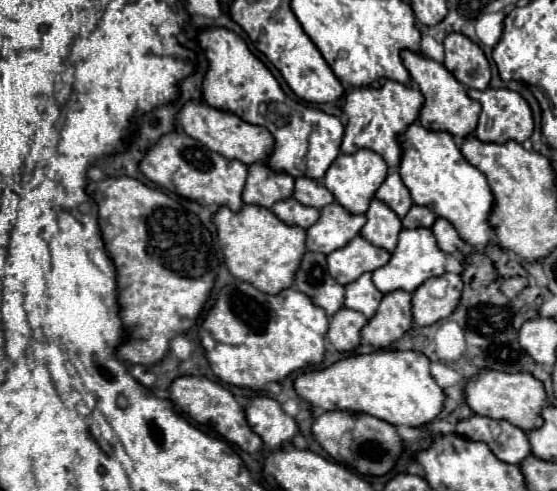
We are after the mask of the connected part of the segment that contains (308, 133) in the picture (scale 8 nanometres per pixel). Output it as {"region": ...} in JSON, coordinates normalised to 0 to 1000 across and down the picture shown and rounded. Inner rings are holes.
{"region":[[[379,55],[357,71],[357,88],[372,104],[375,120],[375,149],[364,165],[368,206],[386,222],[429,234],[436,246],[487,267],[494,279],[494,308],[483,320],[487,344],[512,348],[526,360],[580,365],[591,336],[609,316],[616,251],[598,234],[519,202],[490,149],[447,104],[443,88],[425,67]]]}

